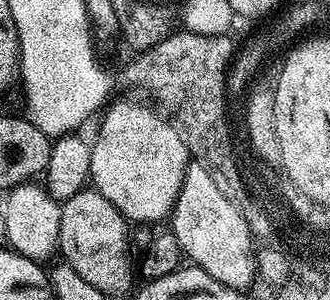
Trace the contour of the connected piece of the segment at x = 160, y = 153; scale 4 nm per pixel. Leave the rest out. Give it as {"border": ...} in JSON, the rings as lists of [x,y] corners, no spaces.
{"border":[[[118,100],[112,104],[105,109],[106,117],[98,128],[98,137],[92,140],[89,183],[93,191],[104,194],[104,198],[108,198],[108,202],[112,202],[112,206],[116,206],[116,210],[120,210],[127,221],[135,225],[154,224],[165,216],[167,219],[174,211],[184,174],[192,160],[191,154],[180,138],[178,129],[153,107],[145,108],[134,100]]]}

